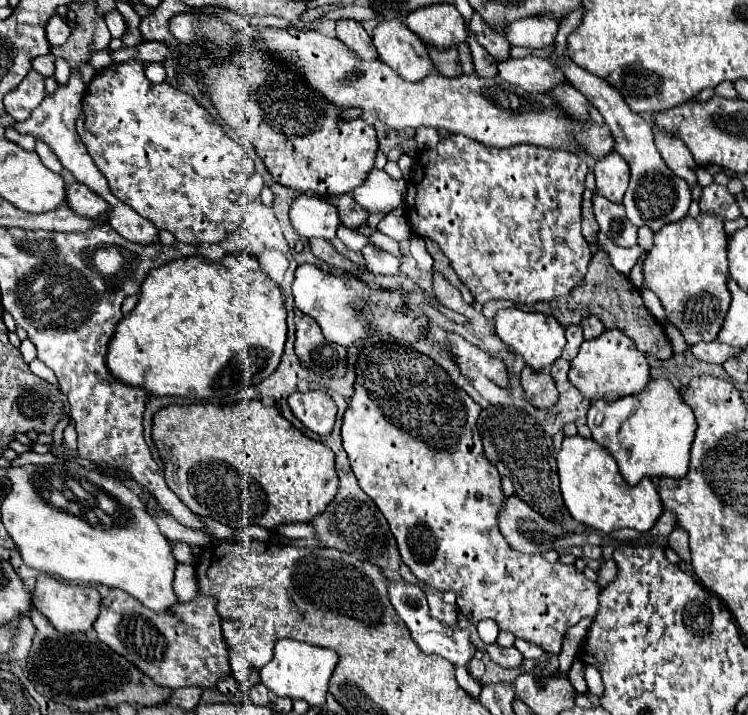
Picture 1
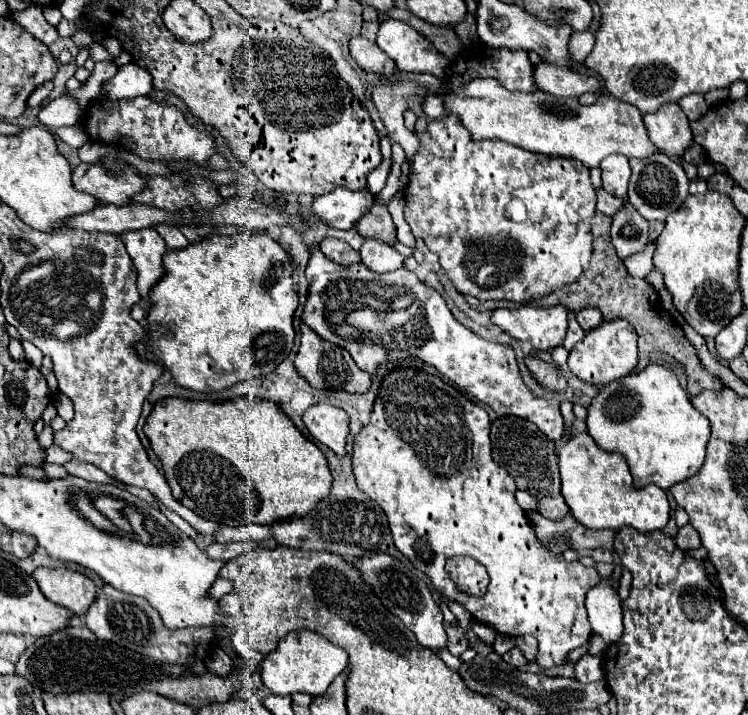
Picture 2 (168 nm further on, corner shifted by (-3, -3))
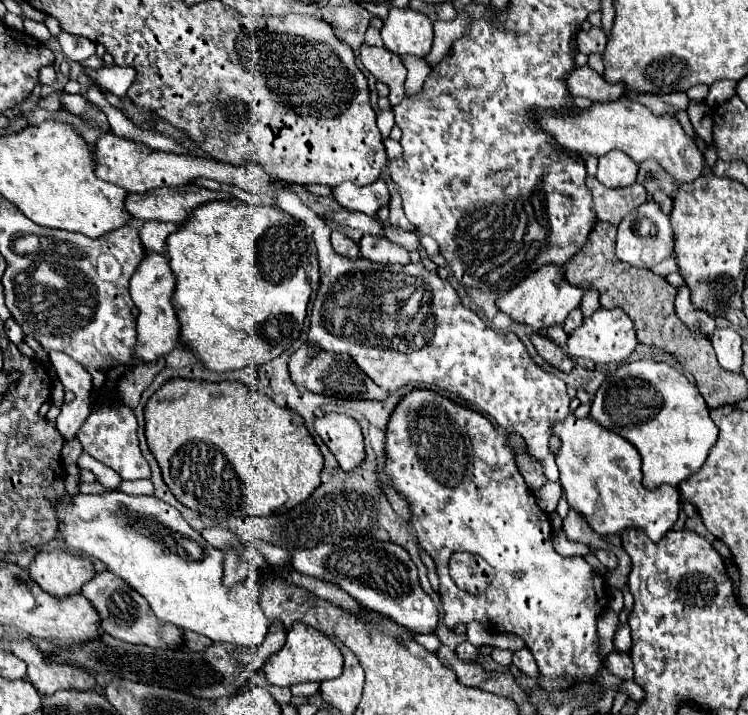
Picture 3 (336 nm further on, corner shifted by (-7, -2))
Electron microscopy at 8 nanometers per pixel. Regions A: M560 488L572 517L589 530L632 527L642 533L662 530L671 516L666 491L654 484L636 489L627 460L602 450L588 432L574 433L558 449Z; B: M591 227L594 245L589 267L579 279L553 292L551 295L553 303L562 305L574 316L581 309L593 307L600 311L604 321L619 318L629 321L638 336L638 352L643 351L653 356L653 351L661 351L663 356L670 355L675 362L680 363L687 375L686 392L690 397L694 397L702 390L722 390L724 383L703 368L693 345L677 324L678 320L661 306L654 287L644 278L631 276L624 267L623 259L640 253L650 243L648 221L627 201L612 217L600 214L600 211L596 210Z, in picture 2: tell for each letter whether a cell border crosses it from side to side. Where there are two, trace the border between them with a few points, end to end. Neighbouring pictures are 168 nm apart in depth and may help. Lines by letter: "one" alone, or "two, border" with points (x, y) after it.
A: one
B: two, border (612, 217), (609, 237), (615, 253), (622, 260)

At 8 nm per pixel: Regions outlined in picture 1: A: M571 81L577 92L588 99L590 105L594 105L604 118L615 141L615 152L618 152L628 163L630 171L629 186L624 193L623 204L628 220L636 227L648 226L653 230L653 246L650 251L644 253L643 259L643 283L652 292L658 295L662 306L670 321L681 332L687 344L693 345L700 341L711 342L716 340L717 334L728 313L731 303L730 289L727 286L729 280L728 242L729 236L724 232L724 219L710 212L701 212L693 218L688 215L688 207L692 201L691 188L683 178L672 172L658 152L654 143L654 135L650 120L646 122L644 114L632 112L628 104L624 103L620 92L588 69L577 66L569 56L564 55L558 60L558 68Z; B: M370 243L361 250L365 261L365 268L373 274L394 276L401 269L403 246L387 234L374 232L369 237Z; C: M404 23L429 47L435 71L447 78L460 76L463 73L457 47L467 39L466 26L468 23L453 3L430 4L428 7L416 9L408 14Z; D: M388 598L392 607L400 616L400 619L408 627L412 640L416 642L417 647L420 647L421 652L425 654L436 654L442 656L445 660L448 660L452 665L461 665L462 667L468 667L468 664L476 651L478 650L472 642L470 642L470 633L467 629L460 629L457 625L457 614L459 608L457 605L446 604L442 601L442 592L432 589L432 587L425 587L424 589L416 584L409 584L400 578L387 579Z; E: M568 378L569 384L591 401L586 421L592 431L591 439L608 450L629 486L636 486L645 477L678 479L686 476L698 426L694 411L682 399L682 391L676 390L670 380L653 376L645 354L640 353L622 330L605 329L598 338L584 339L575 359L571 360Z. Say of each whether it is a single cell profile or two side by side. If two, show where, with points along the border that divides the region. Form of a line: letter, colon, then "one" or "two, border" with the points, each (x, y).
A: two, border (687, 215), (676, 221), (665, 223), (653, 233)
B: two, border (370, 243), (392, 253), (400, 259)
C: two, border (428, 46), (431, 44), (441, 48), (452, 45), (456, 47)
D: two, border (424, 588), (429, 613), (444, 625), (456, 625)
E: two, border (652, 375), (636, 394), (624, 395), (610, 400), (600, 398), (591, 401)

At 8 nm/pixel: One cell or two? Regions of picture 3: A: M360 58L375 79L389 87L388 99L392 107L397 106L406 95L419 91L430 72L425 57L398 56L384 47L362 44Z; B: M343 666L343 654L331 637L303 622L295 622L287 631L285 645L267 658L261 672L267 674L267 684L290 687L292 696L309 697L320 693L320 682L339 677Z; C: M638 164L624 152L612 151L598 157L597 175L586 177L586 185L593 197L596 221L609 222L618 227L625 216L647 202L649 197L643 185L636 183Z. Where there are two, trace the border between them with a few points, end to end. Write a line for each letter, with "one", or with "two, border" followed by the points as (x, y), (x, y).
A: two, border (400, 56), (406, 70), (403, 85), (405, 95)
B: two, border (319, 683), (315, 681), (298, 681), (290, 687)
C: two, border (596, 176), (608, 187), (621, 187), (635, 183)

